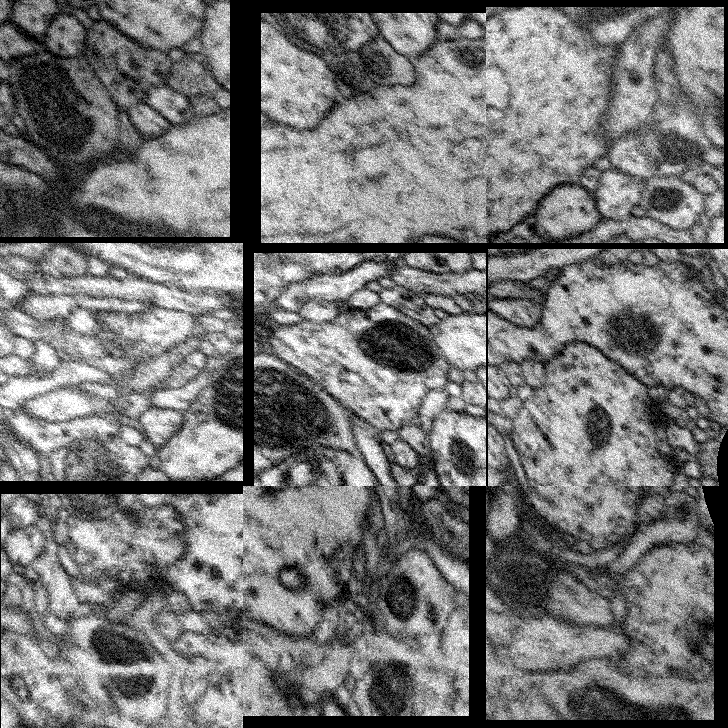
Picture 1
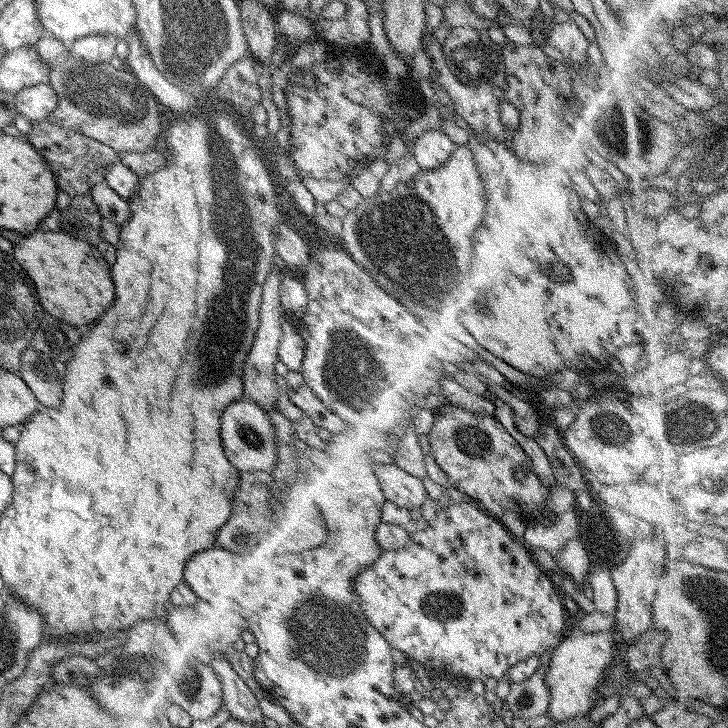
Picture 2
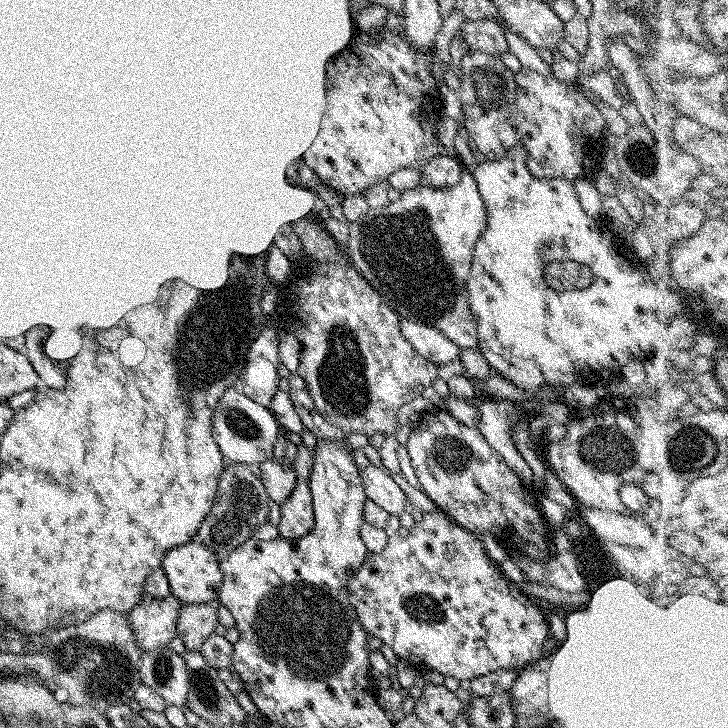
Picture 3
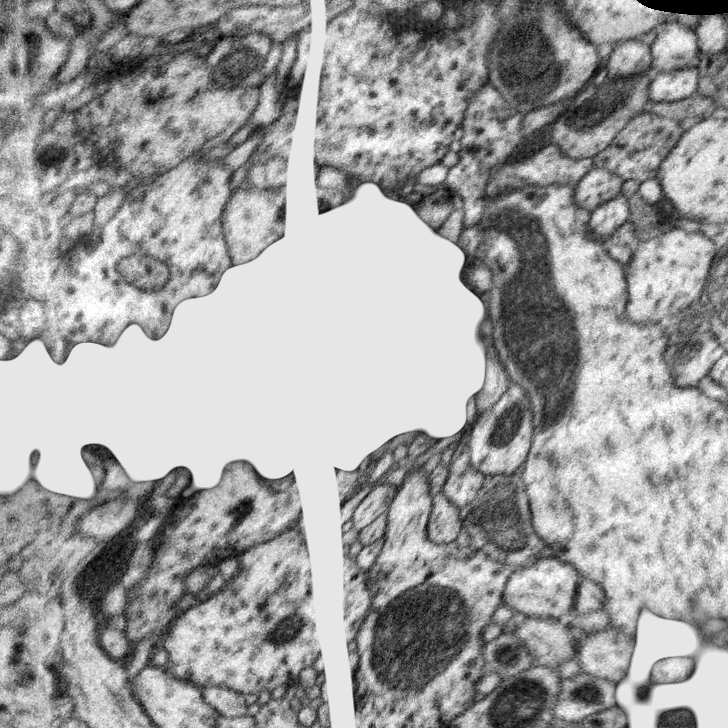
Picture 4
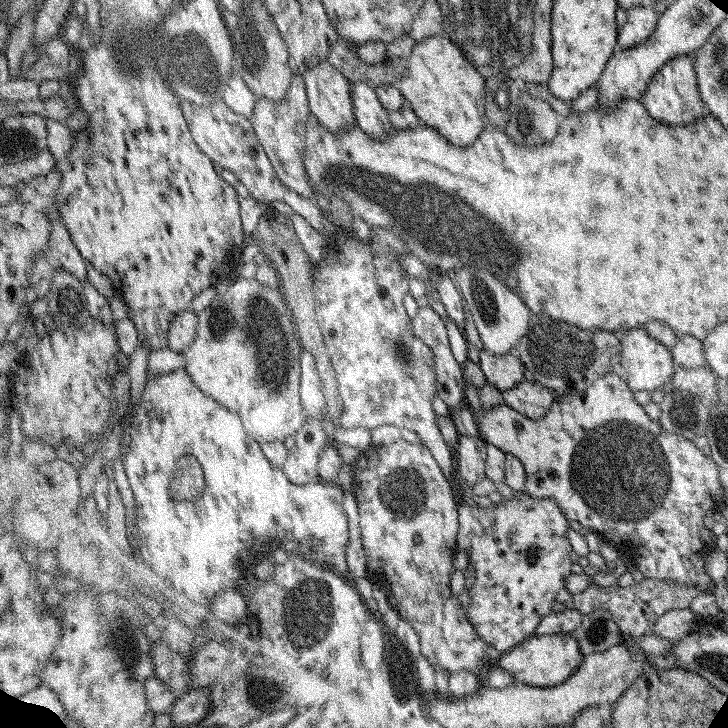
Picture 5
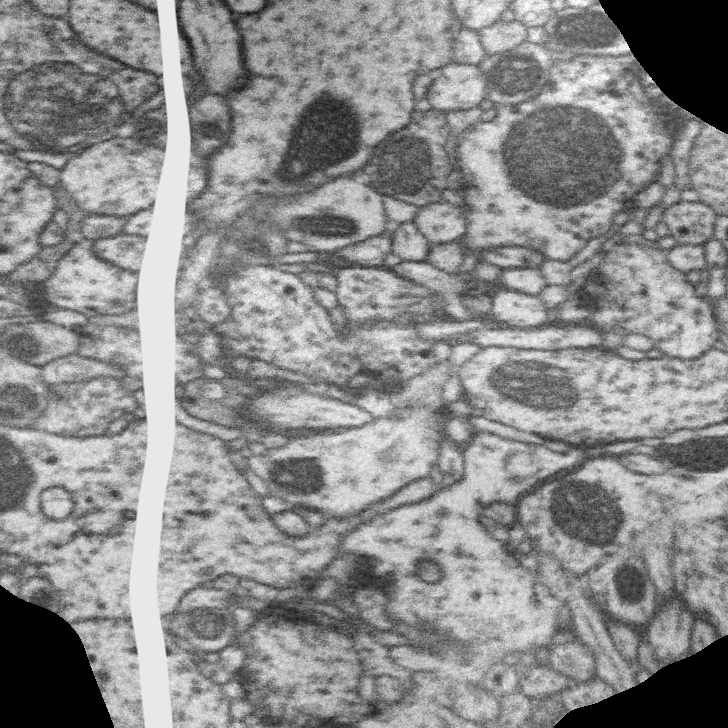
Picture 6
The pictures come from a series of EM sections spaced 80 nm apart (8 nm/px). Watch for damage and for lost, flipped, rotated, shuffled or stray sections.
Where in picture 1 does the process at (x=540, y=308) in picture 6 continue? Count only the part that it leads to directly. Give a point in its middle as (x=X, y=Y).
(x=493, y=380)

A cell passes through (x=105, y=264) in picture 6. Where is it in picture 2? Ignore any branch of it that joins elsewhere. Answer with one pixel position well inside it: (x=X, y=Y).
(x=124, y=184)

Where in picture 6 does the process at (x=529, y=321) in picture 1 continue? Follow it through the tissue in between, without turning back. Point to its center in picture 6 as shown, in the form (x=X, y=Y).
(x=439, y=222)

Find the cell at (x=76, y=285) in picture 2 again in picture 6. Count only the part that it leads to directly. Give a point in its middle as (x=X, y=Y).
(x=123, y=176)

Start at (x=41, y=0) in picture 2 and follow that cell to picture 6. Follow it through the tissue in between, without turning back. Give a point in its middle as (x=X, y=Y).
(x=204, y=520)

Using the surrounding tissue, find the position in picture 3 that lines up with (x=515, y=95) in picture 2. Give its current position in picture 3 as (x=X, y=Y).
(x=526, y=123)

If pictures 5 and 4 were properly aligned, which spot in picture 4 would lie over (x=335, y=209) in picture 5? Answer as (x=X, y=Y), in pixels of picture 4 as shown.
(x=489, y=239)

